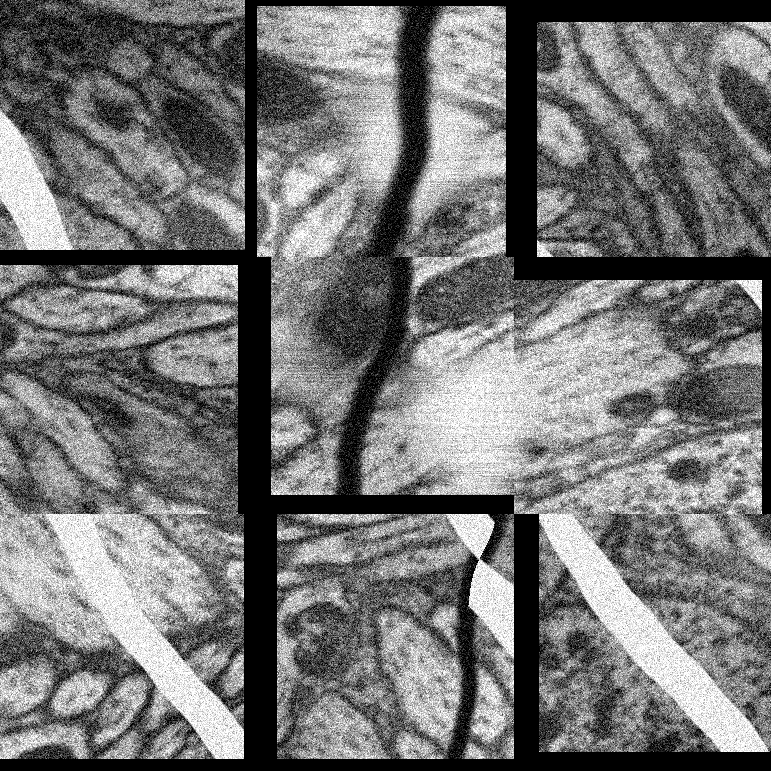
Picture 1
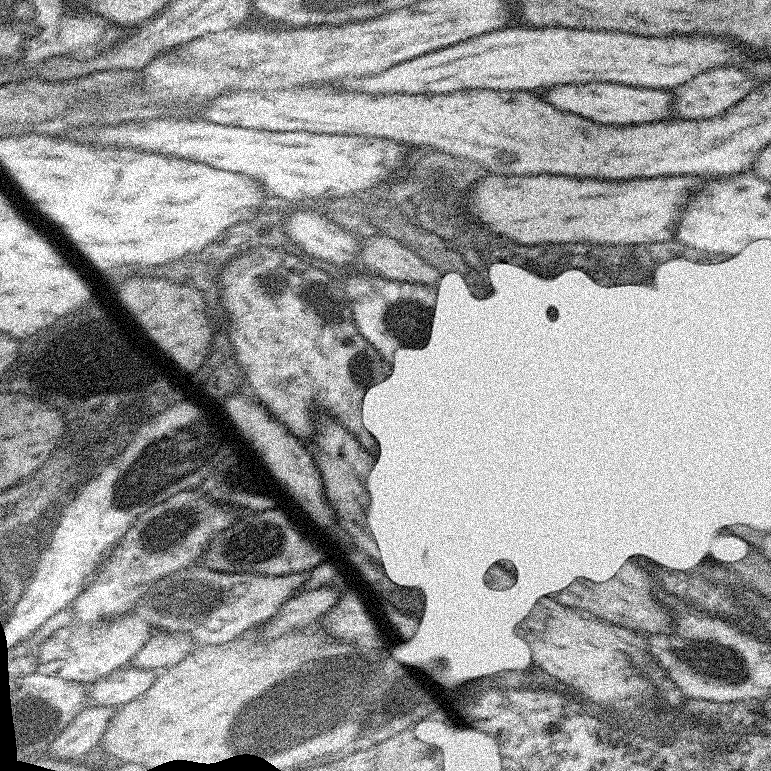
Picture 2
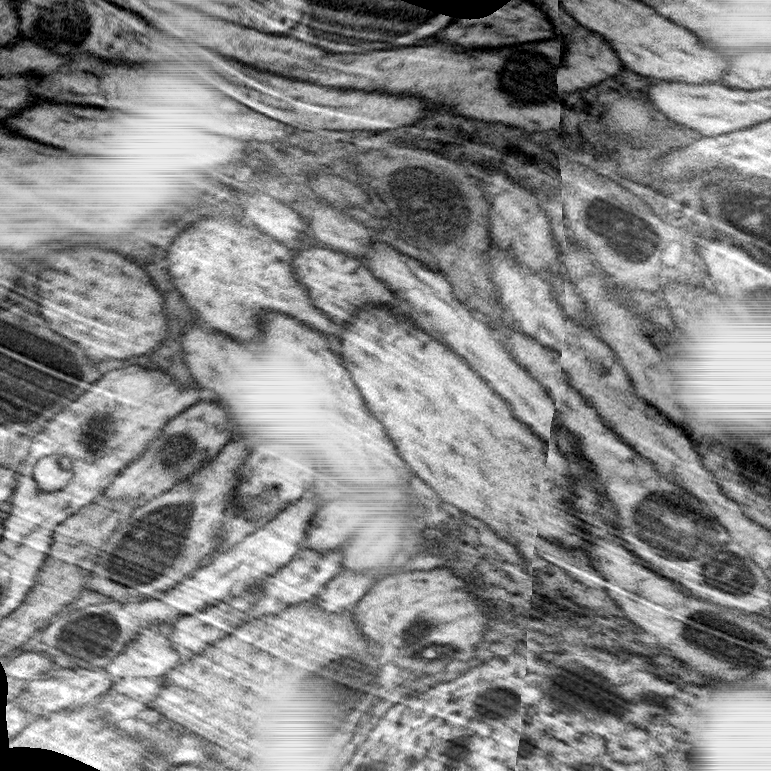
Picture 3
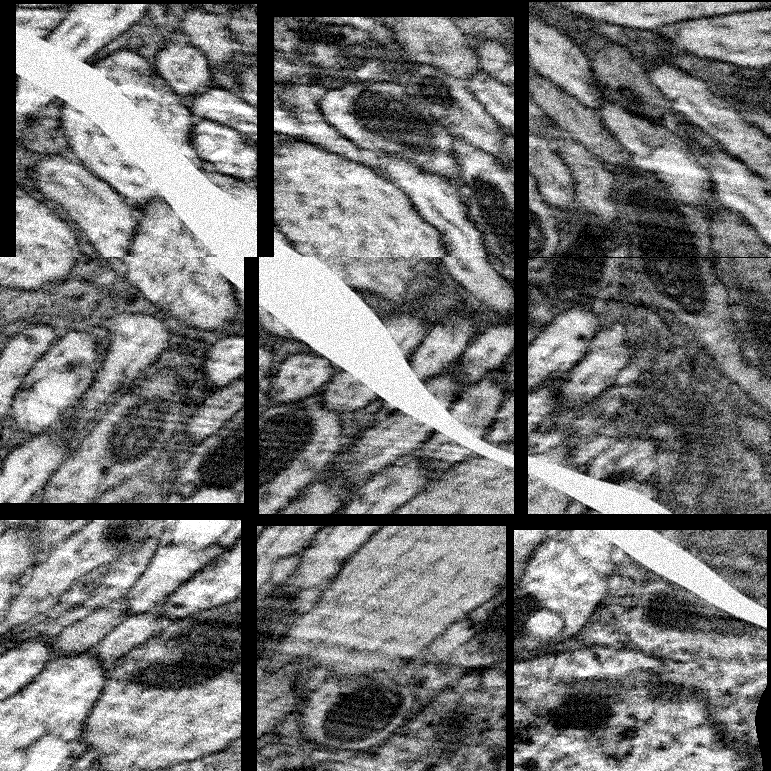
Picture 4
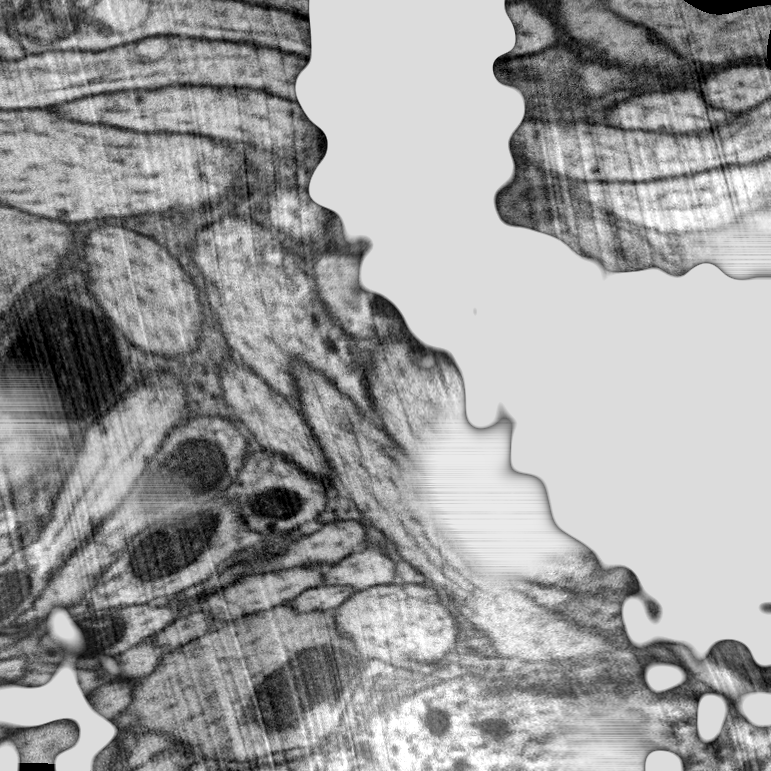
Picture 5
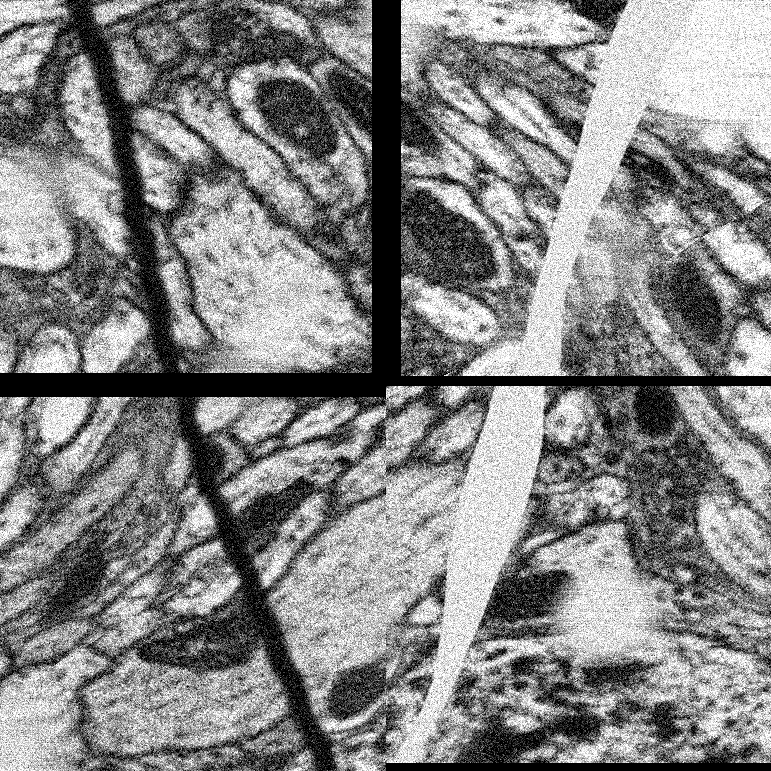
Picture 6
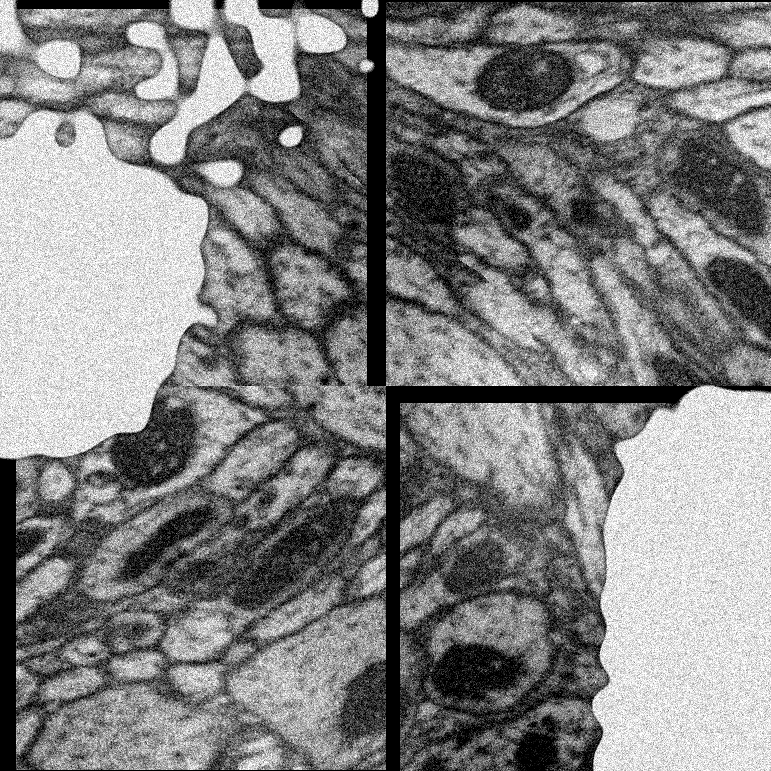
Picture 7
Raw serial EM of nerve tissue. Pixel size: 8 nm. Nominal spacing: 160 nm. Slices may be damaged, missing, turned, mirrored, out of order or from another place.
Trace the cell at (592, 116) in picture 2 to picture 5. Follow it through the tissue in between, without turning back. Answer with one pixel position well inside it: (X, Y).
(676, 112)

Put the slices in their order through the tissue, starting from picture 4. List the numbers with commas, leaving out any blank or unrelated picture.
4, 6, 1, 7, 3, 5, 2

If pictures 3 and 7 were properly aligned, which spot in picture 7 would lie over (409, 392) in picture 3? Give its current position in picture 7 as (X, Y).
(449, 409)

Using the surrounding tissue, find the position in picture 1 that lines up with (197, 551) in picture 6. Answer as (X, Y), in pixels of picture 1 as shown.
(432, 275)

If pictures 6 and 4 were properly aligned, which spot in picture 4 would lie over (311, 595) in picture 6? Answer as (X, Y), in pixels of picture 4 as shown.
(327, 618)

